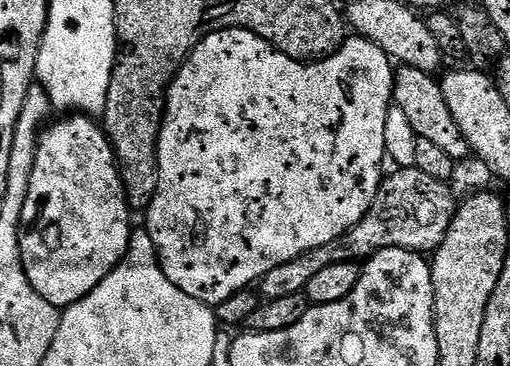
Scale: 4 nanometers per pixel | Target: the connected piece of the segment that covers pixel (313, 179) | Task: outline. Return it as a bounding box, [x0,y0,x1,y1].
[144,30,395,308]

